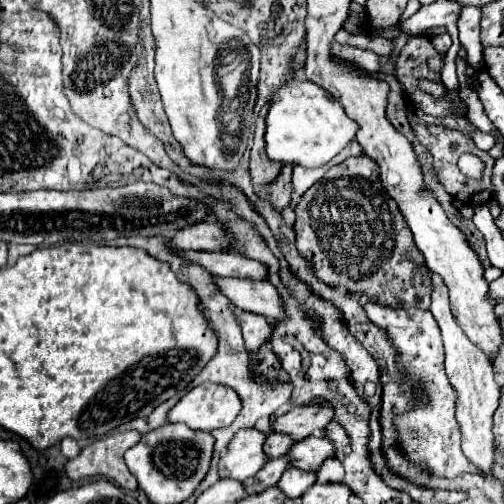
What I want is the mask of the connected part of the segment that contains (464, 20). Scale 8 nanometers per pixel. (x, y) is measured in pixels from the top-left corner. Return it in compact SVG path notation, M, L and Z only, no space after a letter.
M464 7L460 13L462 13L458 19L460 43L466 47L468 63L474 69L480 69L484 67L482 43L480 43L480 7Z

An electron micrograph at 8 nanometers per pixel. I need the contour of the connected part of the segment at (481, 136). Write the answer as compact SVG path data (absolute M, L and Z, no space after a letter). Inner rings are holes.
M476 129L476 133L472 133L472 141L476 143L476 147L478 147L480 151L490 151L490 149L494 147L494 139L492 139L490 135L478 131L478 129Z

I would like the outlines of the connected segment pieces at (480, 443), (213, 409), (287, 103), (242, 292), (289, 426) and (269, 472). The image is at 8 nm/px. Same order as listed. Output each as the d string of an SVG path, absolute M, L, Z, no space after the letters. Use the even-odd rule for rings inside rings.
M432 275L432 279L434 279L434 291L432 291L430 311L442 331L442 341L444 341L444 349L446 349L446 361L444 361L446 375L450 379L450 385L456 391L456 421L458 421L460 433L462 433L462 453L468 457L468 461L480 473L492 477L492 465L494 465L492 415L498 407L500 387L494 381L494 371L492 371L490 359L458 327L458 323L450 311L446 283L440 279L440 275Z
M202 383L190 389L168 413L170 423L184 423L194 431L228 427L240 411L240 397L224 385Z
M292 79L280 87L276 101L266 115L266 155L270 161L284 165L302 165L316 169L336 157L356 135L356 123L348 119L344 107L326 97L326 91L308 79Z
M216 277L214 285L228 301L244 311L264 315L270 323L280 319L282 301L274 285L268 281L254 281L254 279L238 279L238 277Z
M302 405L294 411L288 411L276 417L270 423L272 433L288 435L290 439L302 441L312 431L324 429L332 421L332 409L328 405Z
M288 455L280 457L280 459L272 459L268 461L252 479L246 479L242 485L244 485L244 491L248 495L254 495L254 493L262 493L264 489L272 487L278 483L280 475L286 471L288 467Z

